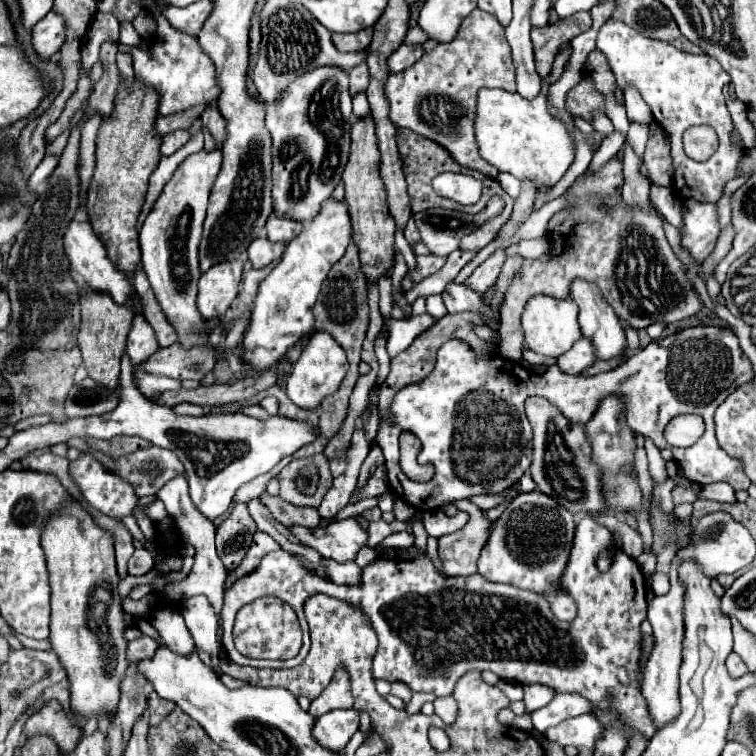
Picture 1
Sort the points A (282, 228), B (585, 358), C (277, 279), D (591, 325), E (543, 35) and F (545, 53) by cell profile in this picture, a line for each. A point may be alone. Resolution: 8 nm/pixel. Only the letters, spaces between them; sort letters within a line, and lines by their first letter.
A
B
C
D
E F

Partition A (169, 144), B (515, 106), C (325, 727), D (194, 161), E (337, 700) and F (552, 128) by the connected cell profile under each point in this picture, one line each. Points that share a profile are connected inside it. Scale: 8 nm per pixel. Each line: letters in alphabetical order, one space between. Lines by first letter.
A
B F
C
D
E

